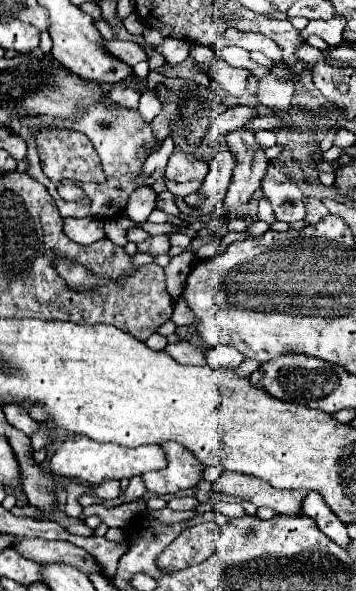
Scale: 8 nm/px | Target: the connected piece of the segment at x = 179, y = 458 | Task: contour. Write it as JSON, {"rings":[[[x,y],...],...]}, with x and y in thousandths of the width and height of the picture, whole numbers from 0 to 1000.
{"rings":[[[472,746],[449,753],[466,766],[472,790],[455,797],[416,797],[399,804],[410,827],[438,838],[489,838],[517,827],[551,824],[567,810],[573,787],[511,753]]]}

